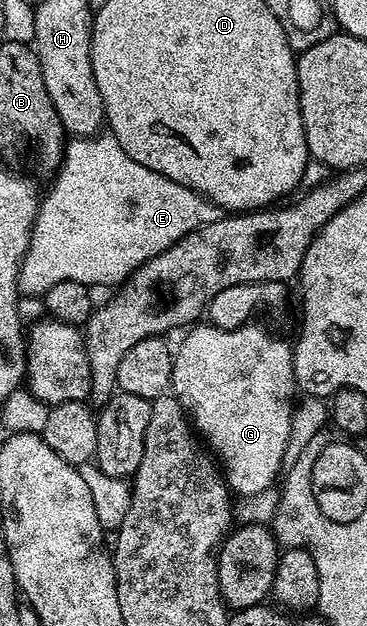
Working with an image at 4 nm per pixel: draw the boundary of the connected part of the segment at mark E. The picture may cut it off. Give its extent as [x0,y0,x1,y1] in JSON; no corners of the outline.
[16,133,222,297]

